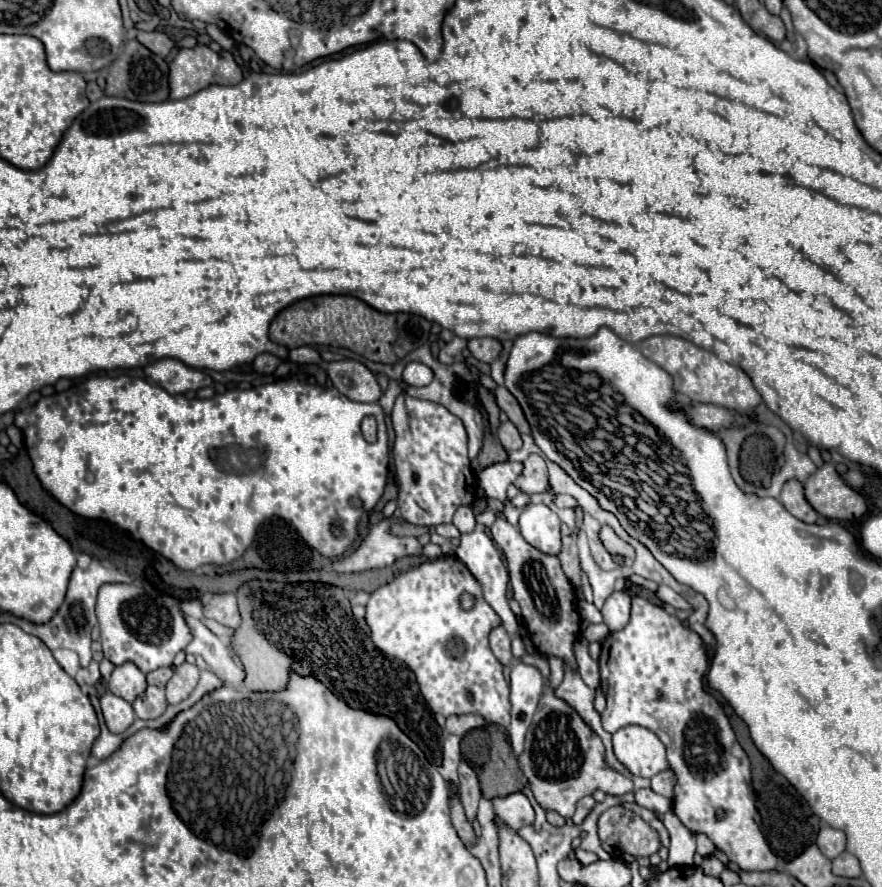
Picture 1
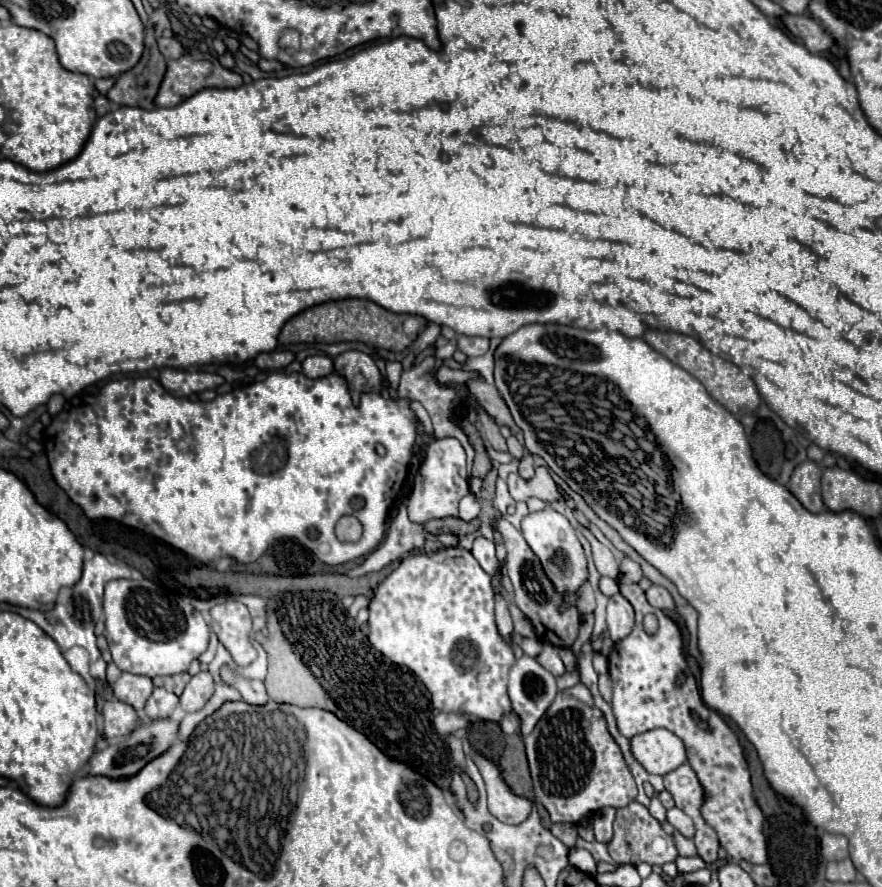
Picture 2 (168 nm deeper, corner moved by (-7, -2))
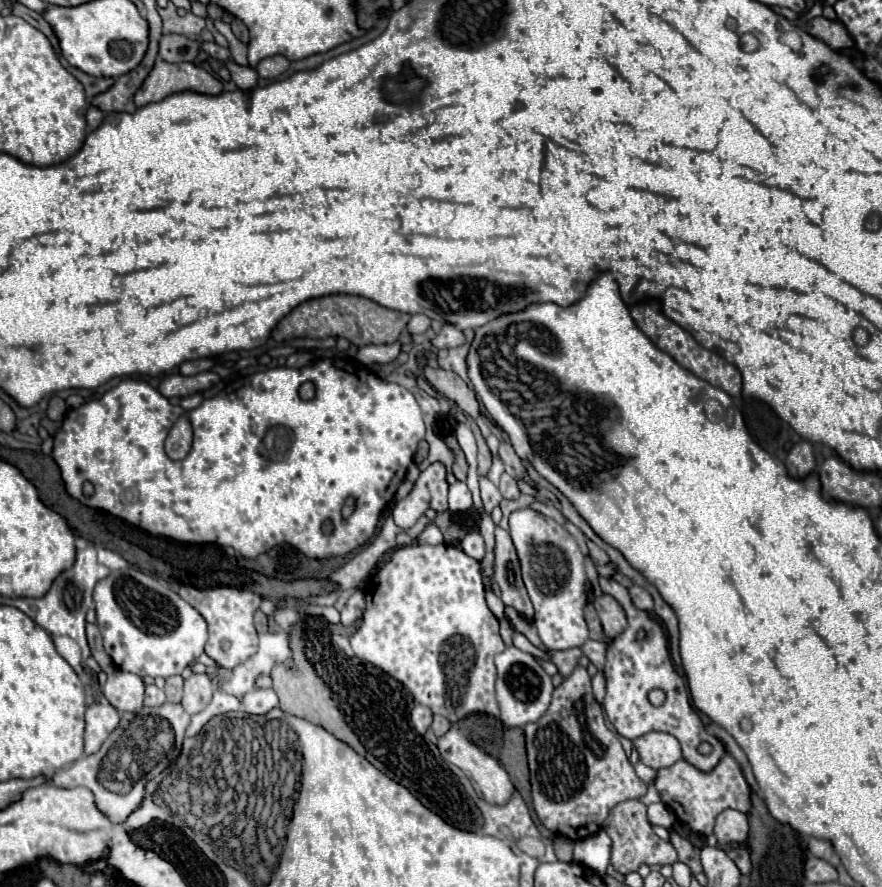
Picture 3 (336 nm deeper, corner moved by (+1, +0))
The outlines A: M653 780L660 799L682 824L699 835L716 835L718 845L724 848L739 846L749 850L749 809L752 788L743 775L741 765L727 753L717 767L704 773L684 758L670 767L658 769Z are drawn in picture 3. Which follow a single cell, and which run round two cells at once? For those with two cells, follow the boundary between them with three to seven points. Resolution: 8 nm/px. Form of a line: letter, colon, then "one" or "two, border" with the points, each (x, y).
A: two, border (747, 814), (736, 808), (724, 808), (714, 818), (713, 832)

